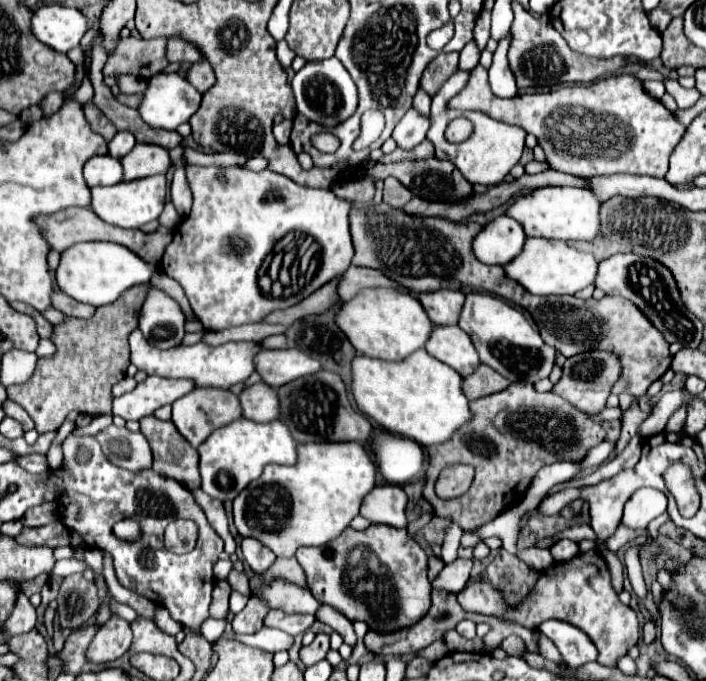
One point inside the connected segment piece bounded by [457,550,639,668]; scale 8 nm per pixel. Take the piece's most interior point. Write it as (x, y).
(579, 590)

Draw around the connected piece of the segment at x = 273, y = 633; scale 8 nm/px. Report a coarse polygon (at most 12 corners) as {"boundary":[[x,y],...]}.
{"boundary":[[263,628],[251,636],[235,636],[235,640],[279,652],[293,646],[293,636]]}

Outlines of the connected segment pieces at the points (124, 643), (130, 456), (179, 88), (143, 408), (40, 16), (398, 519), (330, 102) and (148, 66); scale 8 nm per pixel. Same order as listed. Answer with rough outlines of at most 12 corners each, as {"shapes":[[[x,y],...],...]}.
{"shapes":[[[113,614],[99,626],[85,656],[113,662],[129,650],[129,622]],[[115,424],[97,436],[103,452],[131,472],[151,468],[141,432]],[[183,76],[149,80],[139,114],[153,128],[189,122],[201,94]],[[147,376],[115,398],[113,414],[141,420],[195,386]],[[45,4],[33,36],[63,54],[79,46],[87,18],[77,8]],[[375,486],[361,502],[371,524],[407,526],[401,486]],[[333,56],[291,80],[297,110],[333,126],[357,108],[357,86]],[[119,38],[104,76],[151,78],[167,66],[165,38]]]}

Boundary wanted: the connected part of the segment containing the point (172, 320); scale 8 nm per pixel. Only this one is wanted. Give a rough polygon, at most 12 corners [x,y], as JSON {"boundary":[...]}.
{"boundary":[[149,284],[139,330],[153,344],[183,340],[179,304]]}

